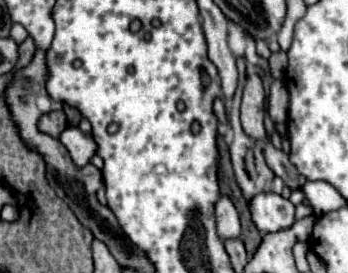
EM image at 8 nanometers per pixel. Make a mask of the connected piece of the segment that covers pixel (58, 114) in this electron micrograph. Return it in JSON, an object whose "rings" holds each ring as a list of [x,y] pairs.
{"rings":[[[50,111],[50,113],[42,115],[38,121],[38,129],[52,137],[58,137],[64,127],[66,127],[66,117],[62,111]]]}

